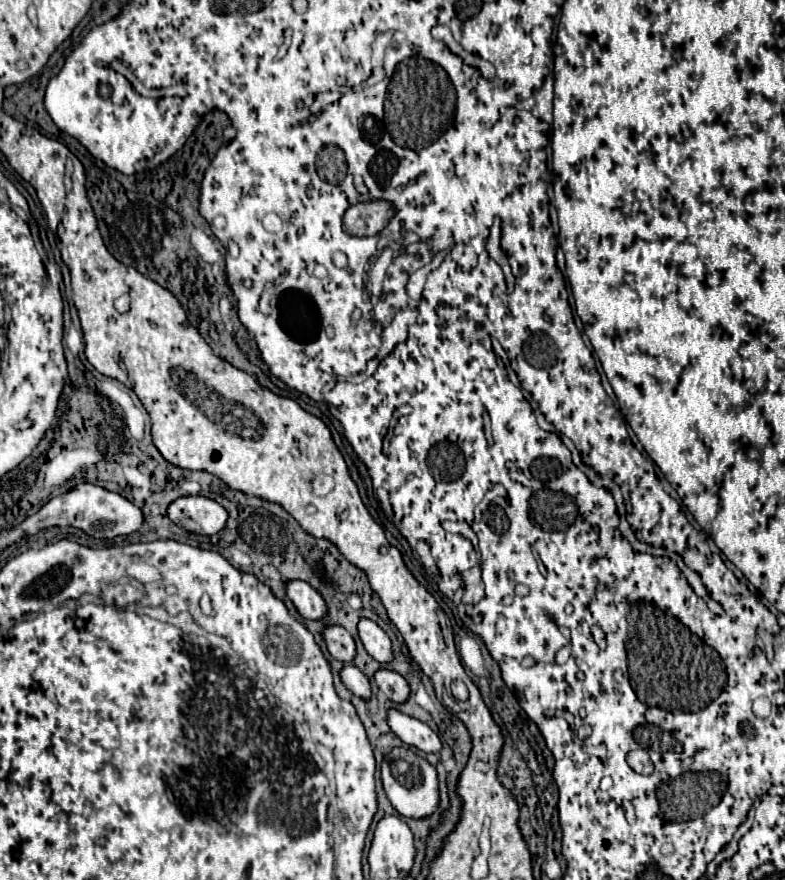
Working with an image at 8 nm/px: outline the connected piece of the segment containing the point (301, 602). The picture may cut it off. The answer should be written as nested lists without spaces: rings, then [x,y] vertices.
[[[285,581],[285,593],[293,601],[295,609],[305,619],[323,619],[327,605],[323,597],[305,581]]]

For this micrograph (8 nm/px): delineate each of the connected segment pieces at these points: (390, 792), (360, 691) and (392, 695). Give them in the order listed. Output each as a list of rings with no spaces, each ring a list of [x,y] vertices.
[[[395,747],[383,757],[379,771],[381,771],[381,783],[387,793],[387,799],[397,809],[399,815],[421,819],[431,815],[437,809],[437,803],[439,803],[437,771],[427,759],[415,755],[411,749]]]
[[[347,663],[347,665],[343,665],[343,669],[341,669],[341,681],[343,681],[343,685],[353,693],[353,695],[357,695],[357,697],[363,697],[363,699],[367,699],[367,697],[371,697],[371,687],[369,687],[369,679],[355,667],[355,665],[351,665],[351,663]]]
[[[377,669],[375,683],[377,683],[379,691],[393,703],[403,703],[409,697],[409,683],[395,671]]]

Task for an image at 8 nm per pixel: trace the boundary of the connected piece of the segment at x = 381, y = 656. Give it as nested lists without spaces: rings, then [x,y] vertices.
[[[361,617],[357,623],[357,633],[359,633],[359,639],[361,639],[365,651],[373,659],[377,659],[379,663],[387,663],[393,659],[391,641],[389,641],[387,633],[375,621]]]

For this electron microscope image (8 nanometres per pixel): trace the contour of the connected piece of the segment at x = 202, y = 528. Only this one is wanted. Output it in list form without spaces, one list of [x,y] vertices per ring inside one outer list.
[[[177,497],[167,507],[169,519],[199,535],[219,533],[227,523],[227,511],[213,499],[207,497]]]

